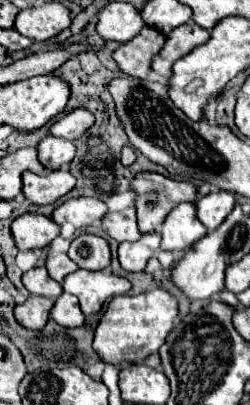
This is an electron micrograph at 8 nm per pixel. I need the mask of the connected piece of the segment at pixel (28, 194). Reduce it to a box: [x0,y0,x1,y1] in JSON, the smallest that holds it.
[23,170,75,204]

